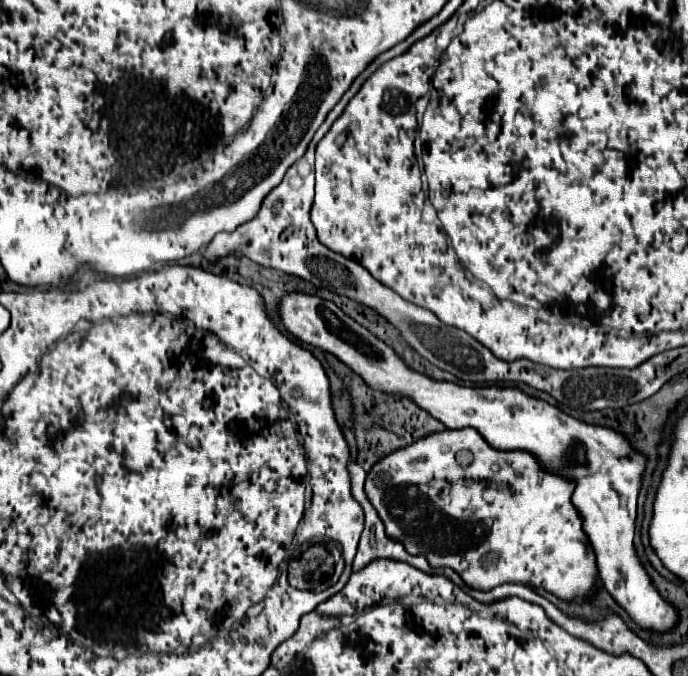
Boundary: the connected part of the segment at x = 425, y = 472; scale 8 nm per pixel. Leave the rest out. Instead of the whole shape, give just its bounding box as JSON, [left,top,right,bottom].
[365,428,597,600]

